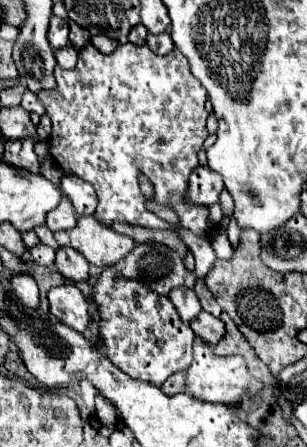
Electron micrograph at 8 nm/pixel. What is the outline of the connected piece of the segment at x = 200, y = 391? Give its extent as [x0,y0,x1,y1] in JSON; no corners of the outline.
[185,340,261,404]

